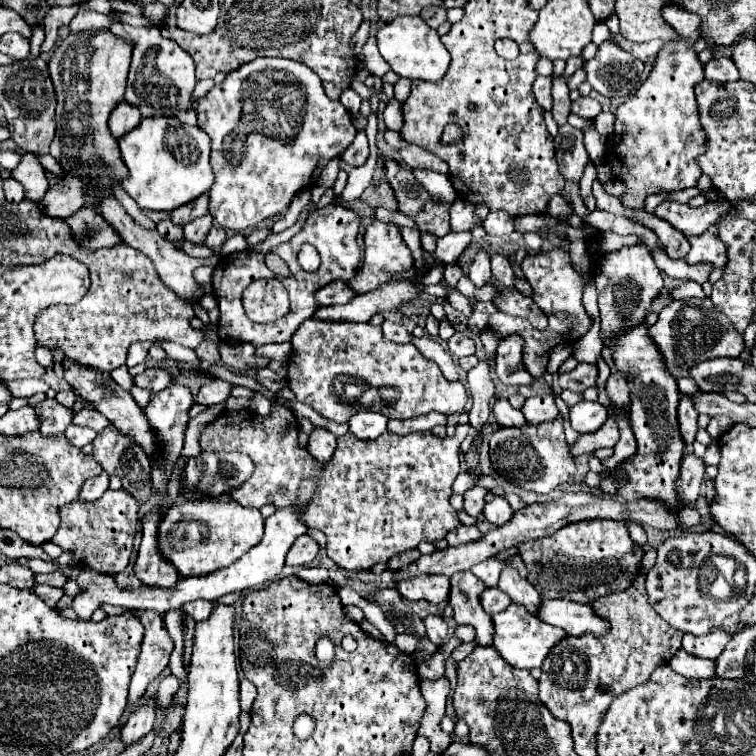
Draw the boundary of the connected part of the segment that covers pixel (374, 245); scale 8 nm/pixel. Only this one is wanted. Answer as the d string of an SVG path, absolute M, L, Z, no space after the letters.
M374 220L372 224L368 224L366 232L364 232L364 250L366 250L366 256L364 256L364 262L362 262L362 272L356 274L352 278L352 284L350 284L358 294L376 290L380 284L388 282L392 274L404 272L414 264L412 254L410 254L408 246L404 244L404 240L402 240L402 236L398 232L398 226L392 224L392 222Z

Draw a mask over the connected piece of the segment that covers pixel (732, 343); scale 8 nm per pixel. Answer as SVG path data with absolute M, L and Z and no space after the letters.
M682 298L672 300L658 316L658 322L654 326L648 326L648 336L656 344L658 352L662 354L668 372L674 380L682 376L690 376L690 370L694 364L700 364L704 360L730 356L738 358L744 350L744 334L738 332L726 314L722 314L710 298Z

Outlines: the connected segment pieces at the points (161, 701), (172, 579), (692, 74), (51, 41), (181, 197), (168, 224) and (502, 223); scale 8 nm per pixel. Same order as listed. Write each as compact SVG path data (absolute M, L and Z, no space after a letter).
M166 676L160 686L158 686L158 706L160 708L168 708L172 704L172 698L174 694L178 692L178 686L180 686L180 680L176 676Z
M156 508L150 514L144 516L144 536L142 544L138 550L138 560L134 566L136 578L146 584L146 586L156 586L156 588L174 588L178 582L178 572L154 552L154 532L158 532L158 520L162 518L162 512Z
M664 4L662 18L684 40L664 44L650 76L642 82L642 88L618 106L614 134L608 136L604 154L604 162L614 170L614 180L626 184L620 202L624 208L632 210L644 210L646 196L660 190L678 192L694 188L702 174L696 156L706 152L706 132L700 124L694 96L694 84L704 80L704 66L692 48L700 38L702 18L678 4Z
M74 4L74 6L54 6L54 8L48 12L48 16L46 16L46 20L44 20L46 38L44 38L42 48L40 48L42 52L50 52L50 50L54 48L56 38L58 38L56 30L58 30L62 24L70 24L72 18L76 16L78 8L80 8L78 4Z
M166 116L142 118L134 130L118 138L118 146L128 168L122 188L142 210L172 212L210 190L214 180L210 166L210 138L198 126L188 126L178 118Z
M170 218L160 220L156 224L156 230L160 232L160 236L164 236L166 240L180 240L182 238L182 228L178 224L174 224Z
M502 210L490 212L484 220L484 228L486 228L488 236L510 236L516 230L514 218Z

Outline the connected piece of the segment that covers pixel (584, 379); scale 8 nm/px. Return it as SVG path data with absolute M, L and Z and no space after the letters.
M578 364L572 372L560 374L558 384L560 384L560 388L582 394L586 388L596 384L596 378L598 378L598 368L594 364Z

